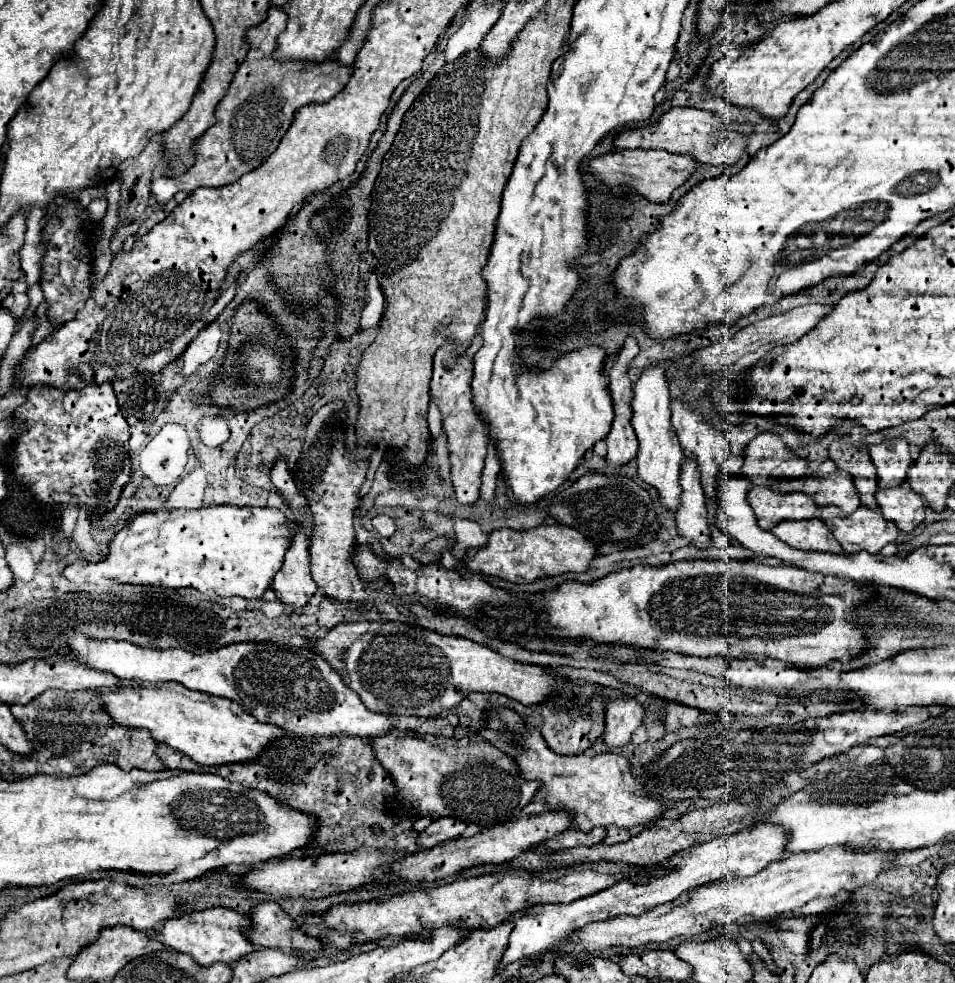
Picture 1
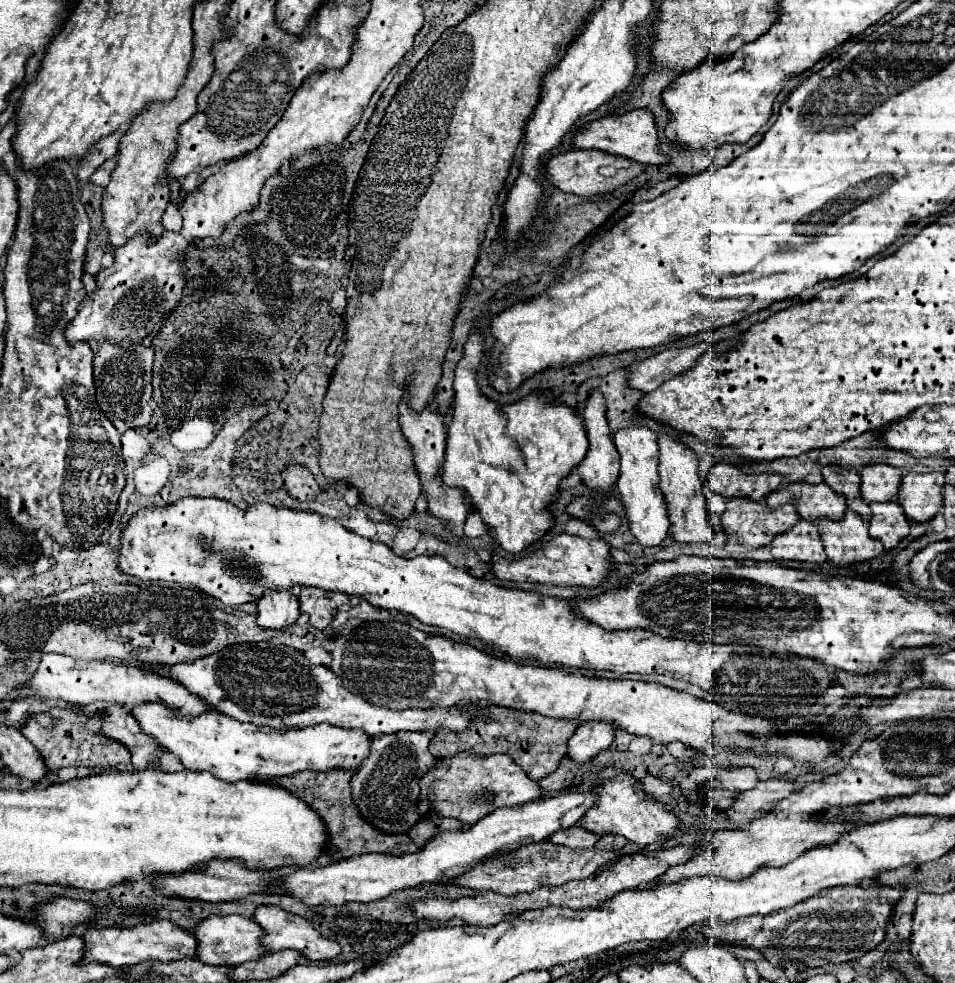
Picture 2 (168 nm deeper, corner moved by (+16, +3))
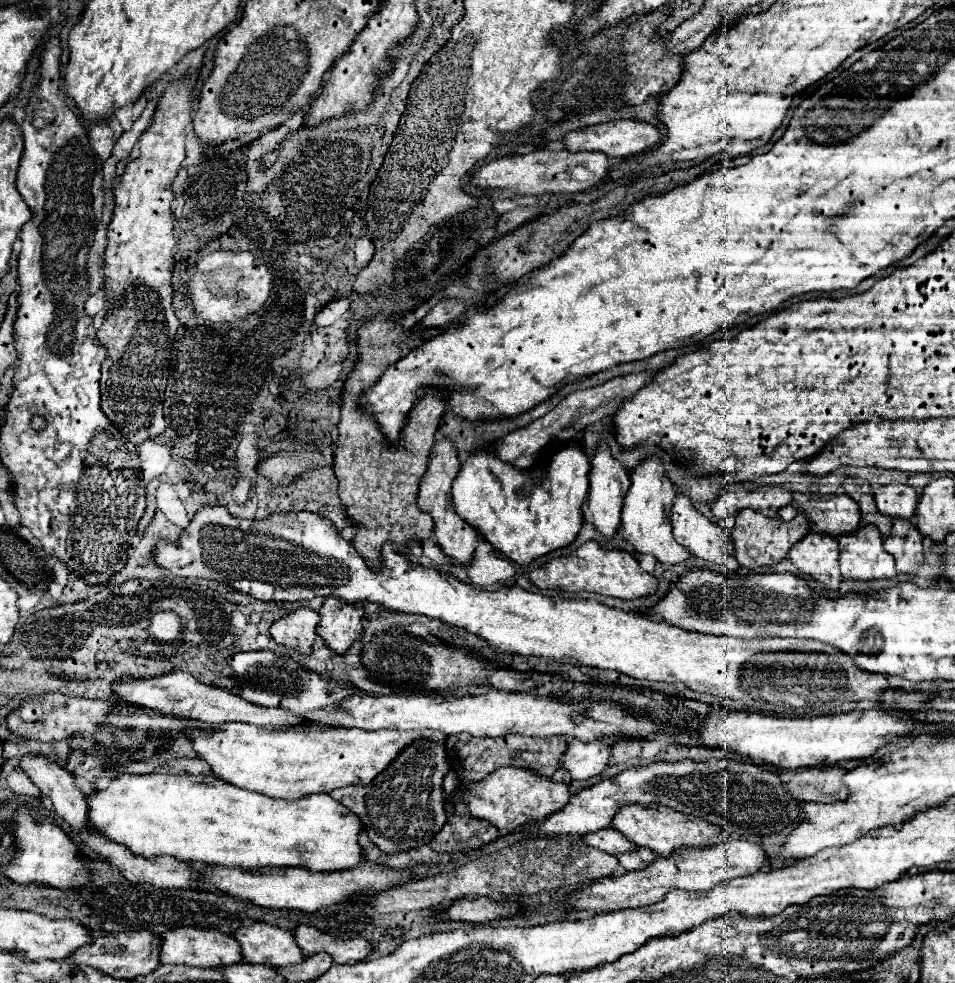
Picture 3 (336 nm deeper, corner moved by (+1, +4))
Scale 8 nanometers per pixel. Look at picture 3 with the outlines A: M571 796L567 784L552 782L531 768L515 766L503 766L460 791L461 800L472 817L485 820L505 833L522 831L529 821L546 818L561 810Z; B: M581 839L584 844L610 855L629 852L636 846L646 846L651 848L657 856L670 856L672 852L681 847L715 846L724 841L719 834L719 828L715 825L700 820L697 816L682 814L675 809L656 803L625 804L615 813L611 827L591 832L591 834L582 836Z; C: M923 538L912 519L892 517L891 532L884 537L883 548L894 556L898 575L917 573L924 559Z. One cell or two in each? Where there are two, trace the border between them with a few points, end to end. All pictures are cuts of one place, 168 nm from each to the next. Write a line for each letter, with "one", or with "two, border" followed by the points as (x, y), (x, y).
A: one
B: two, border (611, 827), (614, 827), (636, 845)
C: one

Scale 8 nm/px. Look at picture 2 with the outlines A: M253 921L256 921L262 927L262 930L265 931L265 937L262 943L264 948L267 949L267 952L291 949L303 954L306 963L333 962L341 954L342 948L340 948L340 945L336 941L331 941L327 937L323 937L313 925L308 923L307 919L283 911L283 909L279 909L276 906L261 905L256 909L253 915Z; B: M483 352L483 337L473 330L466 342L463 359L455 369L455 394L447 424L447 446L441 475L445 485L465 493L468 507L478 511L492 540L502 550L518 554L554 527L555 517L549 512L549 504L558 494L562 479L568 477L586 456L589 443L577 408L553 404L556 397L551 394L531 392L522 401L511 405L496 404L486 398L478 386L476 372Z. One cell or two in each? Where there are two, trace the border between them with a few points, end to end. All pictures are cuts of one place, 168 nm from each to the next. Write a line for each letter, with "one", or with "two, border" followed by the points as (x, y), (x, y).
A: one
B: one

